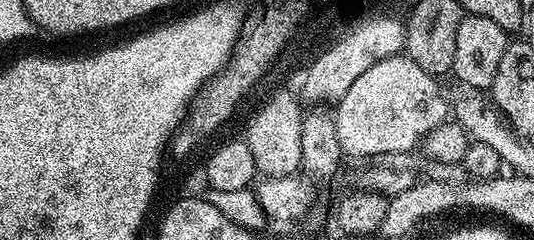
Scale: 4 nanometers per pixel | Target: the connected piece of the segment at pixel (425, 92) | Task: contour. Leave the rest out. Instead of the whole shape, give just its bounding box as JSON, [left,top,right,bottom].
[333,53,451,160]

